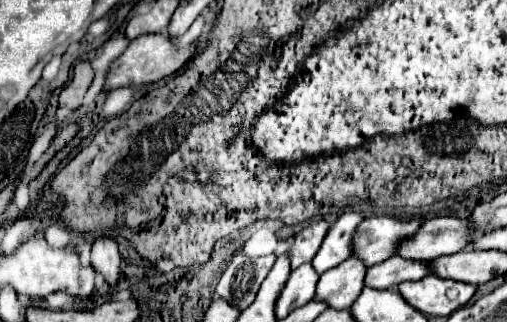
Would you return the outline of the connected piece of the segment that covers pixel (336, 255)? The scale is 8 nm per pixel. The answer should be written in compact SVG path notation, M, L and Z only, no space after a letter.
M345 212L339 216L339 220L329 228L317 256L313 258L313 268L319 270L319 274L323 274L329 268L335 268L337 264L341 264L343 260L347 260L351 256L351 236L353 230L357 228L357 224L361 222L361 214L357 212Z

